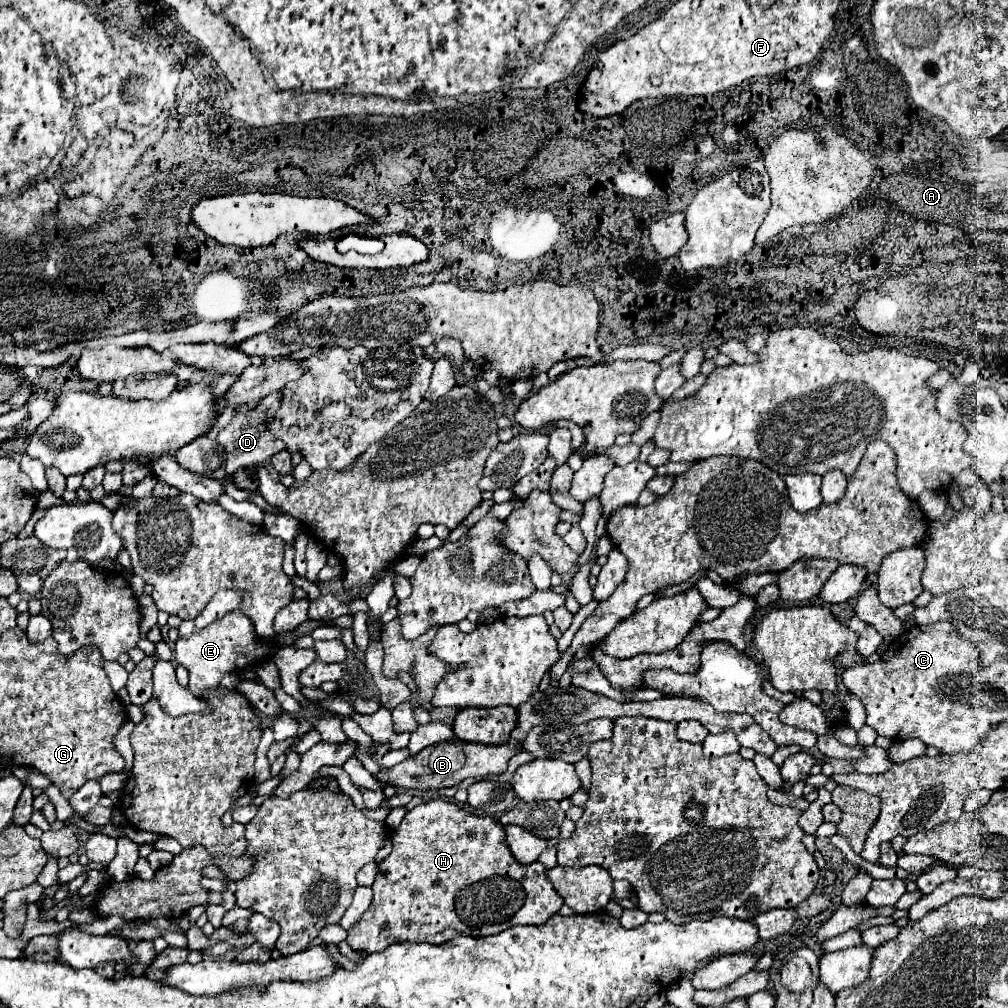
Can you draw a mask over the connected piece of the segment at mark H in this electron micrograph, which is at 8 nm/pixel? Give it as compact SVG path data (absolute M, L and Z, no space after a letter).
M436 799L436 801L428 801L428 803L422 803L418 805L416 809L408 811L406 817L402 819L400 827L392 831L392 853L378 863L378 875L376 875L376 881L372 885L373 899L367 912L360 917L358 925L354 929L348 931L348 945L354 949L354 951L364 951L364 953L376 953L376 951L384 951L386 947L394 945L394 943L446 943L450 939L454 939L456 935L472 935L472 937L488 937L488 935L496 935L504 929L510 929L514 925L542 925L546 923L554 913L560 911L560 907L564 905L562 897L554 891L552 883L548 881L546 877L546 867L538 861L530 863L530 865L522 865L518 863L508 845L506 845L506 833L504 833L504 827L488 817L488 815L474 815L474 813L468 813L464 809L460 809L456 803L452 801L444 801L444 799Z

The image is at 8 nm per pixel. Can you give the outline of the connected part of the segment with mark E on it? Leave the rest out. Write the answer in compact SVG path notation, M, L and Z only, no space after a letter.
M232 611L226 613L222 619L216 619L214 623L202 627L202 629L194 629L188 639L178 639L174 643L174 655L176 661L180 665L184 665L190 673L190 685L188 689L198 697L204 689L214 689L220 683L220 677L224 673L230 671L242 671L248 667L258 667L264 661L272 659L270 655L270 643L262 641L256 631L254 625L248 617L244 617L240 611Z

